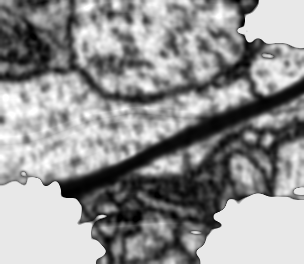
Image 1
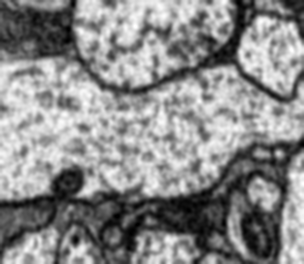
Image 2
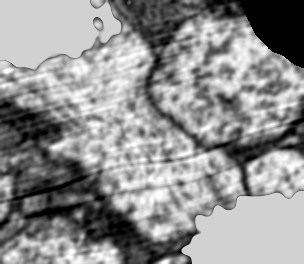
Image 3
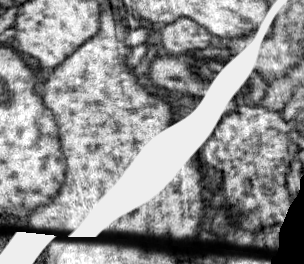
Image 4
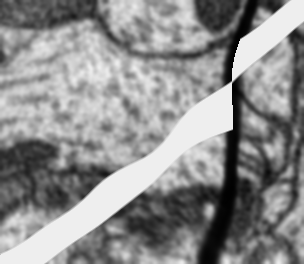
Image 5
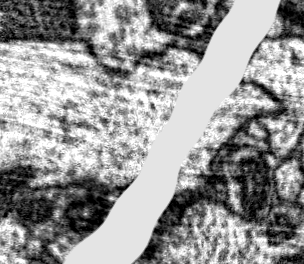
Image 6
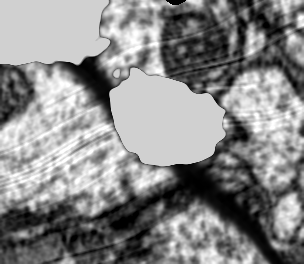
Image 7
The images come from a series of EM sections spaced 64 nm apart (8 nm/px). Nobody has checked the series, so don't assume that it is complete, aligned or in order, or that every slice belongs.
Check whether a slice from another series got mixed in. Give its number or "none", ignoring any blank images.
none

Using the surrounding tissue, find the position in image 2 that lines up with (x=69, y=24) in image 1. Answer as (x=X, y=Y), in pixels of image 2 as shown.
(x=69, y=17)

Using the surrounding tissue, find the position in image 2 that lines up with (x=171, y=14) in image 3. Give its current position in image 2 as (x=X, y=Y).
(x=62, y=18)

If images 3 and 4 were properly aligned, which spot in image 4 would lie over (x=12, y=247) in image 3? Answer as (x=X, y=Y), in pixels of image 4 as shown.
(x=280, y=214)

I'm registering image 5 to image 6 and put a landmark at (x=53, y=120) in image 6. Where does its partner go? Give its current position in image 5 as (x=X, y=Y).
(x=77, y=104)

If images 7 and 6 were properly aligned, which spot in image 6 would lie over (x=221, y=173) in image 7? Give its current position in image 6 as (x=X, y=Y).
(x=241, y=135)

